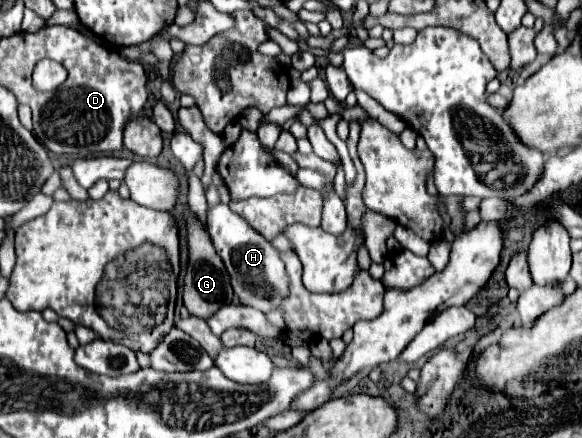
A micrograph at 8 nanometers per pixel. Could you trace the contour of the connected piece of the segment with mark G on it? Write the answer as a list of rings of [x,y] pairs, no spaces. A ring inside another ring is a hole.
[[[186,212],[186,222],[188,222],[188,246],[190,246],[190,260],[188,260],[188,272],[184,280],[184,306],[192,316],[198,318],[210,318],[220,306],[230,304],[234,294],[232,286],[228,284],[228,274],[224,272],[224,264],[220,256],[216,256],[216,250],[212,248],[208,232],[200,226],[200,222],[192,216],[192,212]]]

